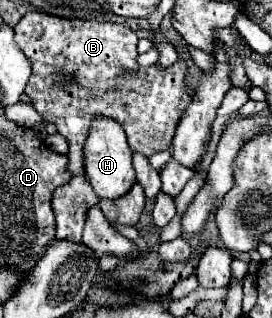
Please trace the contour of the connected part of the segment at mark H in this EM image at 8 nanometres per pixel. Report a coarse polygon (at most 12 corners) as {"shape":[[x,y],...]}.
{"shape":[[95,116],[83,152],[99,198],[131,190],[133,152],[115,120]]}

